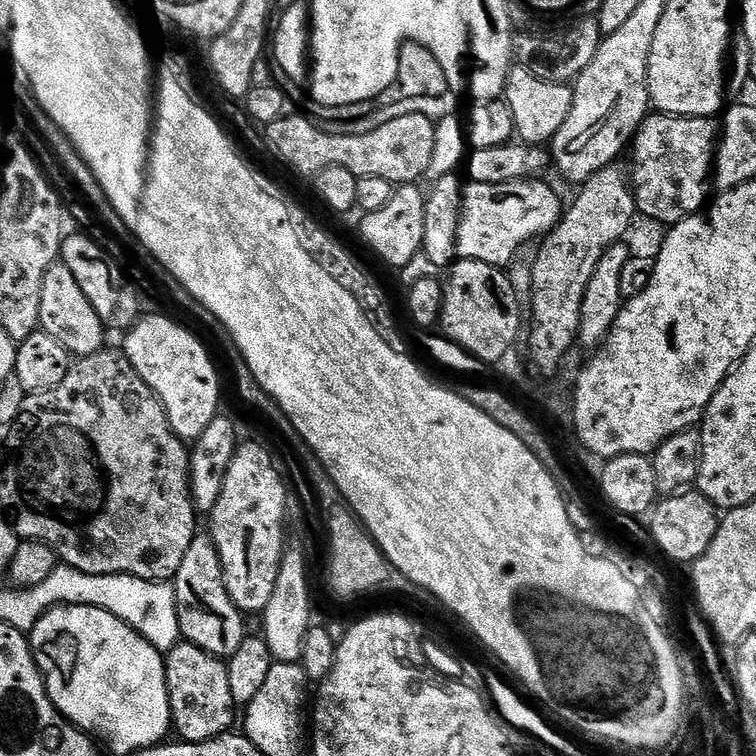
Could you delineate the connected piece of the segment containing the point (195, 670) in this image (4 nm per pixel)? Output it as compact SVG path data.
M187 642L175 644L166 653L164 662L168 697L172 707L174 732L181 741L189 744L206 742L225 735L236 720L238 705L230 694L230 674L227 663L221 657L212 656L206 650Z

